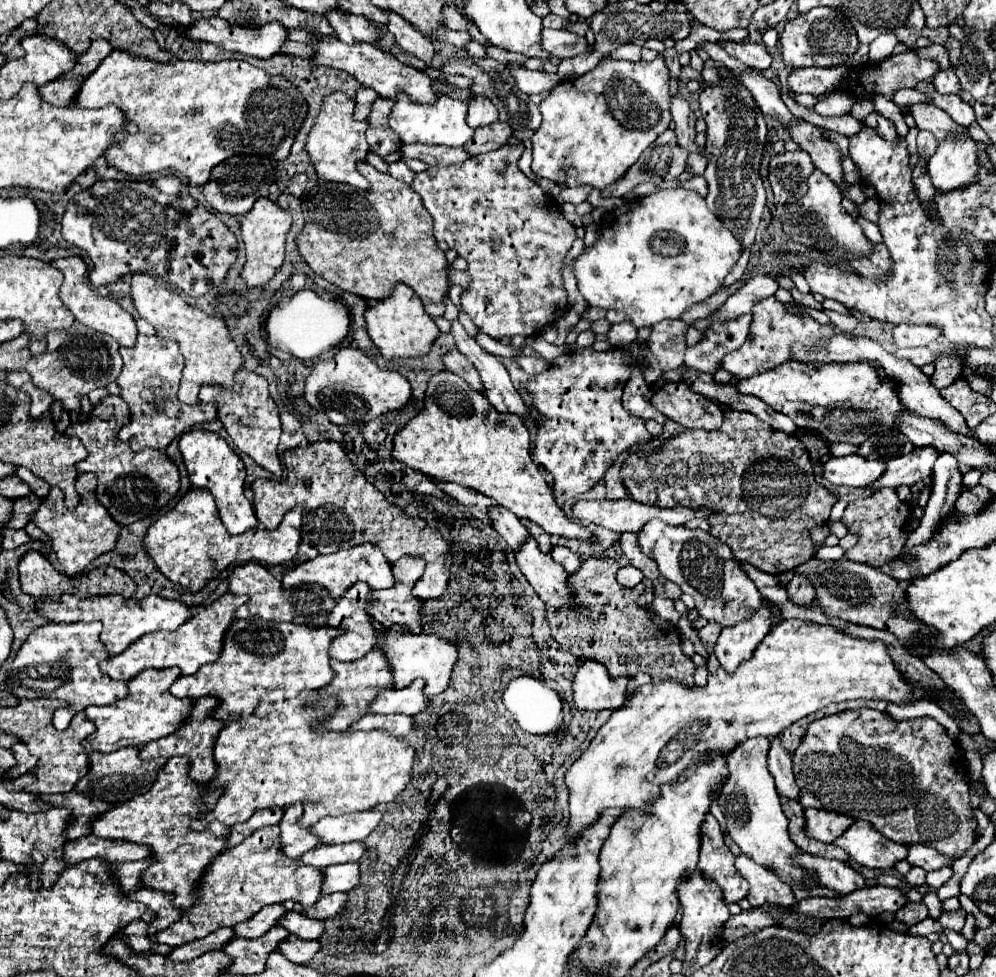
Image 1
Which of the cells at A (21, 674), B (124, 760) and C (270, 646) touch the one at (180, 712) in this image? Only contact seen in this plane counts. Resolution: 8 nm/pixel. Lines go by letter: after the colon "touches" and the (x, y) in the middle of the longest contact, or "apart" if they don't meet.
A: touches (108, 704)
B: touches (109, 752)
C: touches (176, 695)

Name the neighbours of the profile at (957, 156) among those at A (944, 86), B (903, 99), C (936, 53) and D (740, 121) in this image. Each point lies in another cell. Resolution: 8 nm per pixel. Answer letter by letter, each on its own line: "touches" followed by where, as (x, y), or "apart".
A: apart
B: apart
C: apart
D: apart

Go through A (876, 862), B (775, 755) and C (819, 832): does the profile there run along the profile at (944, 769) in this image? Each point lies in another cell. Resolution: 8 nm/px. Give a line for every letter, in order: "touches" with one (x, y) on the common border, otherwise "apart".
A: touches (879, 833)
B: touches (794, 777)
C: touches (831, 812)

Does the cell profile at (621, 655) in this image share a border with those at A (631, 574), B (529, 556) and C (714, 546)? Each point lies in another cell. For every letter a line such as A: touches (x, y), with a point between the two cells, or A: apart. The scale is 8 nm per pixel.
A: touches (623, 584)
B: touches (570, 597)
C: apart

